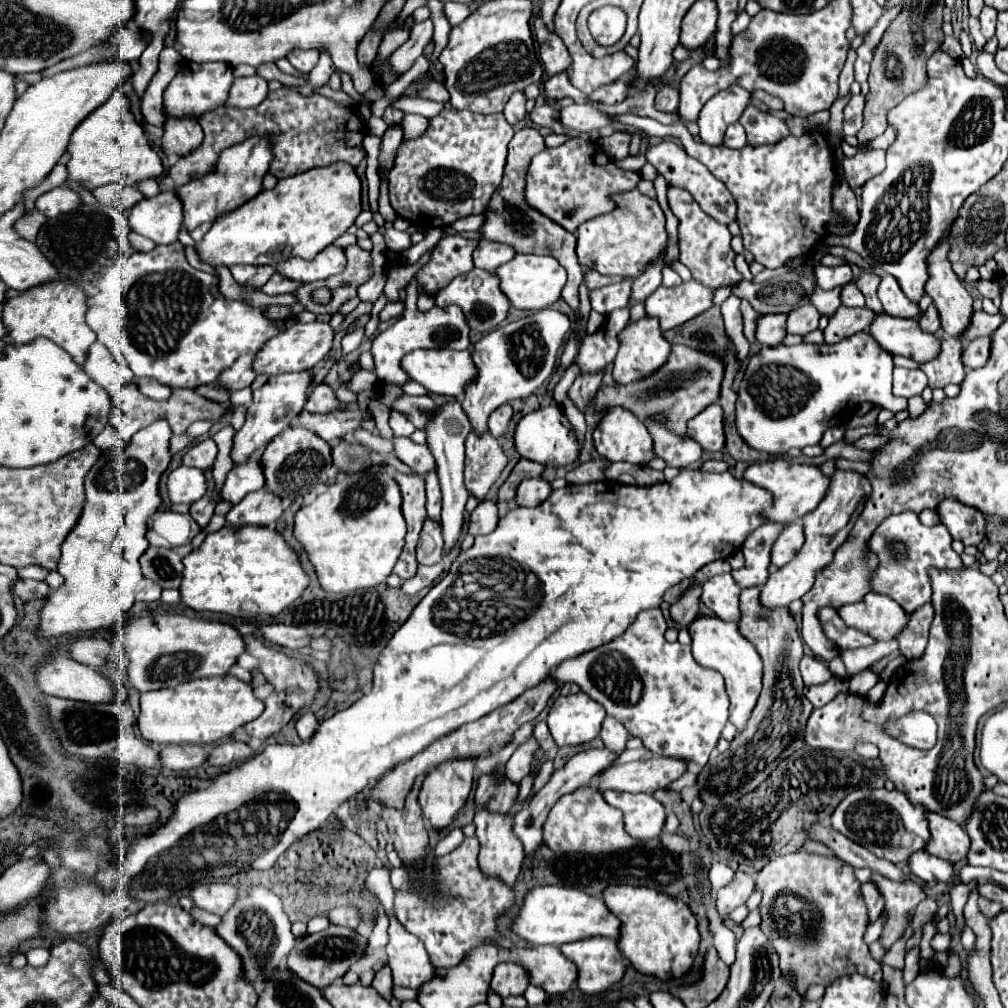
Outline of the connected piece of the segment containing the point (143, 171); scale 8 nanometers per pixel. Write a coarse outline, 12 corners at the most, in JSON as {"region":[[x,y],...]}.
{"region":[[116,90],[72,132],[68,178],[86,190],[162,174]]}

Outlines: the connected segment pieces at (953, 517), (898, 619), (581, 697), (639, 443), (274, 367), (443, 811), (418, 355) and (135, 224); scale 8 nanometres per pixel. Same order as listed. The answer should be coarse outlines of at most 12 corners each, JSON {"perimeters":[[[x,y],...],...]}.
{"perimeters":[[[944,500],[938,516],[952,538],[978,546],[986,518],[958,500]],[[866,594],[842,606],[848,626],[876,642],[894,640],[908,624],[890,596]],[[578,692],[558,696],[548,712],[556,746],[594,740],[602,704]],[[610,408],[594,430],[610,462],[646,464],[656,456],[644,422]],[[296,324],[262,346],[256,376],[310,370],[330,352],[334,330]],[[456,758],[426,776],[424,820],[448,828],[464,806],[476,758]],[[414,350],[402,368],[432,394],[464,396],[470,350]],[[172,190],[142,198],[130,228],[172,244],[182,228],[182,202]]]}

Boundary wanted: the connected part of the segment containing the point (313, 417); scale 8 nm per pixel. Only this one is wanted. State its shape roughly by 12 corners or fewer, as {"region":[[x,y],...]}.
{"region":[[360,408],[334,414],[302,410],[294,426],[302,426],[328,444],[360,428]]}

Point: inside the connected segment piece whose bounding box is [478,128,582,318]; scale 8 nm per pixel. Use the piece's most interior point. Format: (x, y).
(509, 219)

